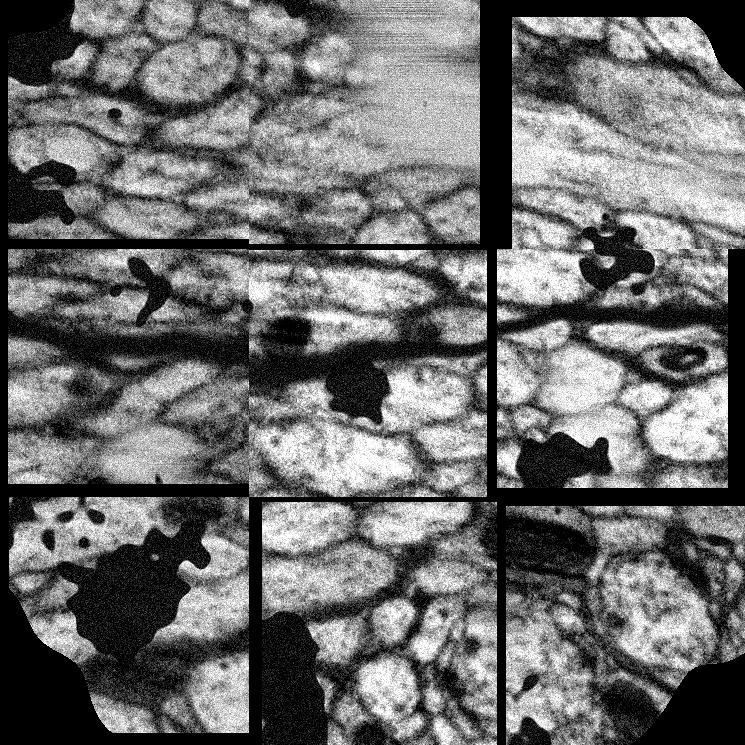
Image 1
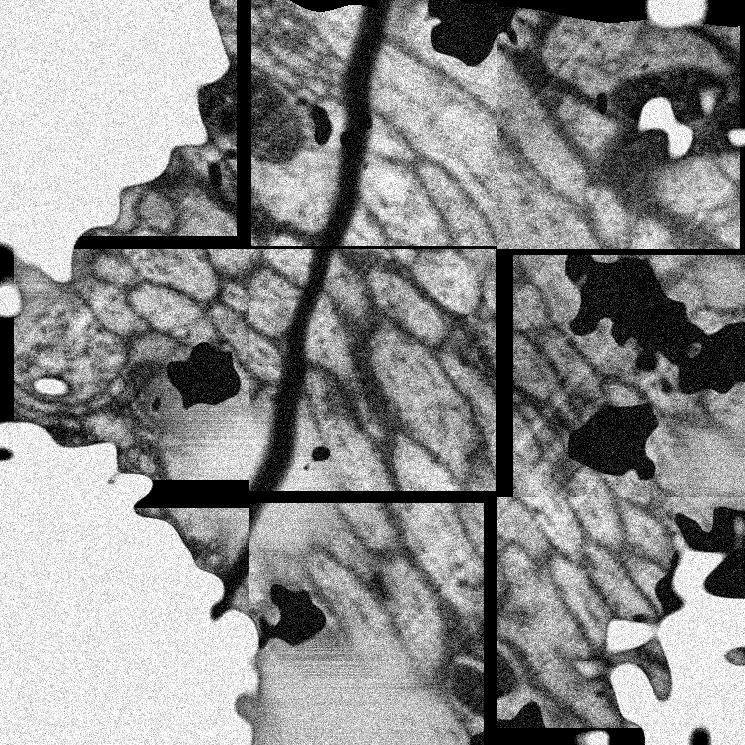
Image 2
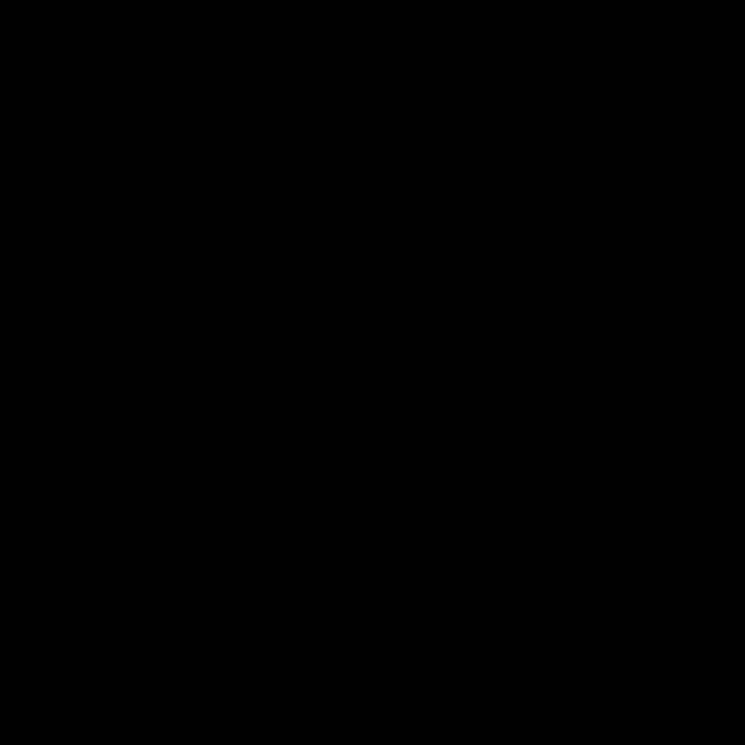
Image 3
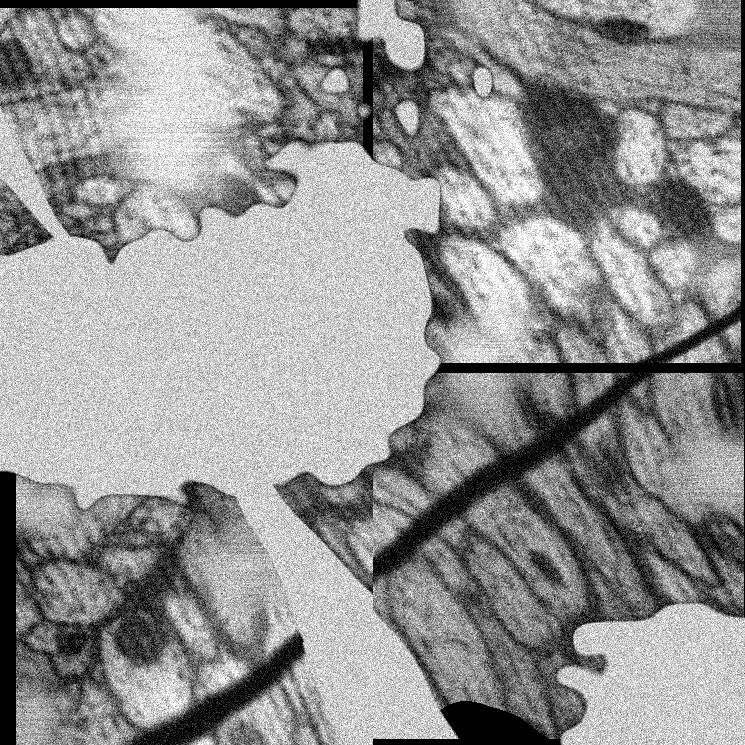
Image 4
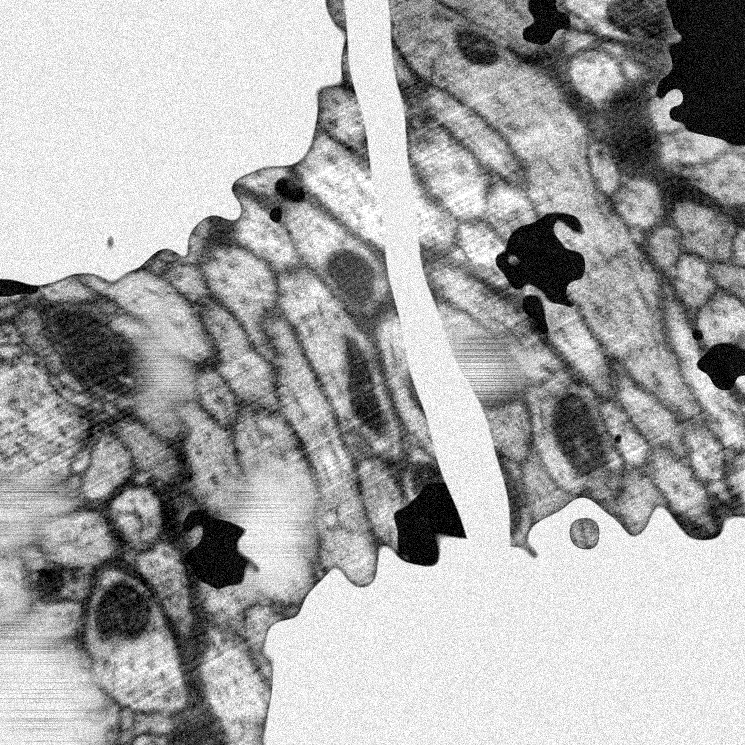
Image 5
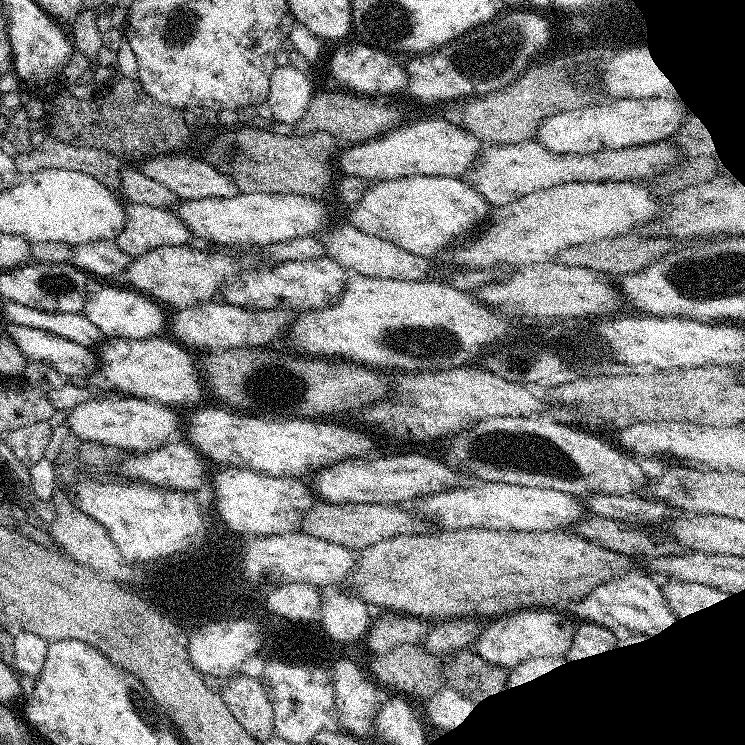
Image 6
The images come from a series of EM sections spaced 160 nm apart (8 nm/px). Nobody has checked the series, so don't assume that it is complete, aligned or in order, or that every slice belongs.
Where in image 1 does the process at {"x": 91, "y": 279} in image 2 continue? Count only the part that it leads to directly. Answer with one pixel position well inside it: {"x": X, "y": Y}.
{"x": 613, "y": 537}

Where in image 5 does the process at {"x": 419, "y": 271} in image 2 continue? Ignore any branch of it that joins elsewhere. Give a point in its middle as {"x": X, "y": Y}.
{"x": 490, "y": 261}

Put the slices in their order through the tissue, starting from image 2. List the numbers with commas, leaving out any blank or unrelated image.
2, 1, 5, 6, 4

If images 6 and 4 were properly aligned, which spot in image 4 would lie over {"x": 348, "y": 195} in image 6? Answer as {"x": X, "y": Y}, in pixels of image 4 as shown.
{"x": 313, "y": 490}

